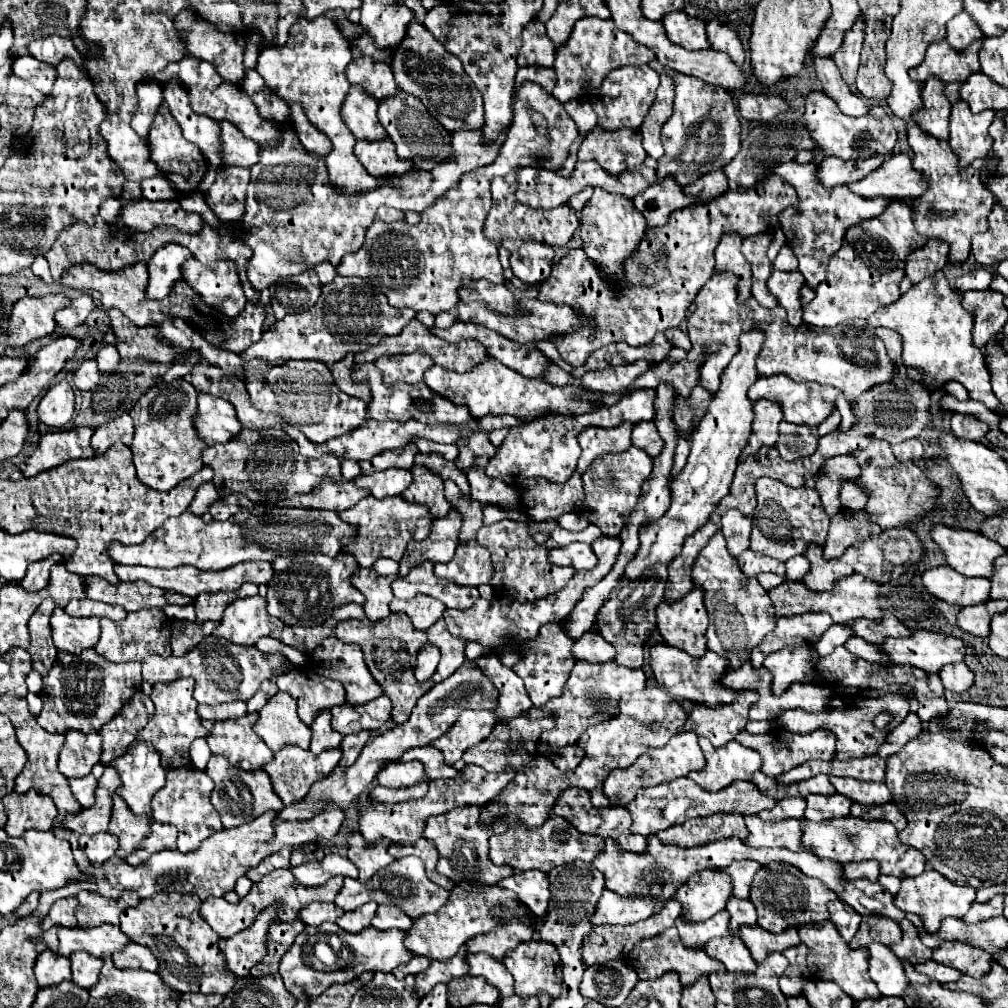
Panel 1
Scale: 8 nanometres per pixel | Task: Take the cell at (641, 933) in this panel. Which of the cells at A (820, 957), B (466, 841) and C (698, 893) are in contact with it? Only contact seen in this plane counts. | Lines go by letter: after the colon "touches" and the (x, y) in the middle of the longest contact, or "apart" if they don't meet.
A: apart
B: apart
C: touches (680, 904)

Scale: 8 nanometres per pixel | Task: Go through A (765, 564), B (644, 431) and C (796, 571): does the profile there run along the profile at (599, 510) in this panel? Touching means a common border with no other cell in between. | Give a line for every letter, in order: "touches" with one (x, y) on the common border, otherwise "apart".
A: apart
B: touches (643, 450)
C: apart

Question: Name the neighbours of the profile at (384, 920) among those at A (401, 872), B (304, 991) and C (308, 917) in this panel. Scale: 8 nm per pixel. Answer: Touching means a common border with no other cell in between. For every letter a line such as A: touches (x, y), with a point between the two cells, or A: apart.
A: touches (398, 907)
B: touches (386, 929)
C: apart

